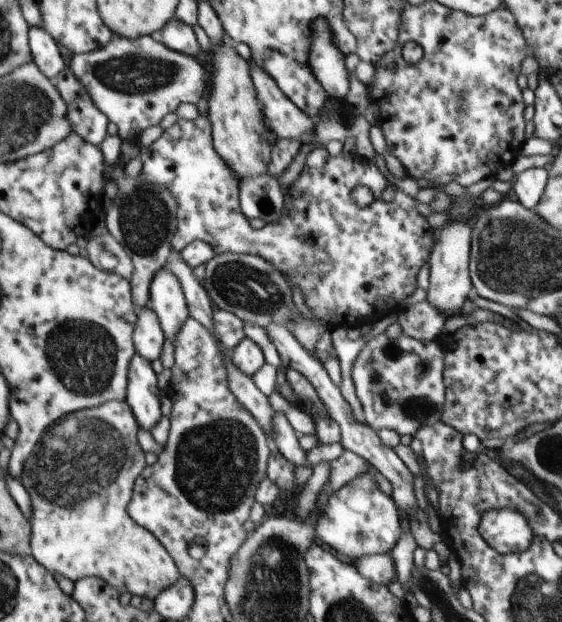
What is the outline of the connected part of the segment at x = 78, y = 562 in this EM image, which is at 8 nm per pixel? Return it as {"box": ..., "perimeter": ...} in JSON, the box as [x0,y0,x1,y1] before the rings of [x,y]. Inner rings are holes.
{"box":[20,401,181,601],"perimeter":[[[109,401],[101,406],[67,415],[44,434],[43,442],[39,443],[39,449],[25,463],[25,472],[20,481],[24,483],[28,491],[31,491],[33,499],[33,518],[30,520],[33,531],[31,539],[32,555],[44,567],[69,578],[73,583],[78,582],[82,578],[96,576],[97,578],[104,579],[108,585],[118,588],[121,593],[129,591],[131,595],[148,597],[154,601],[167,587],[170,587],[175,581],[178,581],[178,578],[181,576],[181,571],[178,565],[176,565],[175,559],[171,556],[171,552],[167,550],[167,547],[164,547],[164,544],[159,538],[148,528],[136,523],[128,511],[128,506],[135,495],[135,483],[138,481],[140,474],[143,473],[143,469],[147,466],[146,463],[148,463],[148,455],[144,455],[144,449],[140,447],[140,427],[139,419],[136,419],[135,412],[132,411],[127,401]],[[119,431],[124,431],[124,435],[128,435],[127,444]]]}

